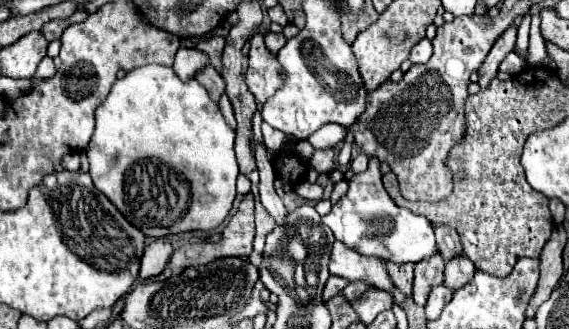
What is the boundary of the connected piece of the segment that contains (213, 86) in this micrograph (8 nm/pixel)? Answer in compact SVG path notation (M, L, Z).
M208 65L206 69L202 69L202 71L196 75L196 79L202 83L202 87L208 91L208 95L212 95L212 99L218 103L220 97L222 97L222 93L224 93L224 81L222 81L222 77L214 71L214 67Z

